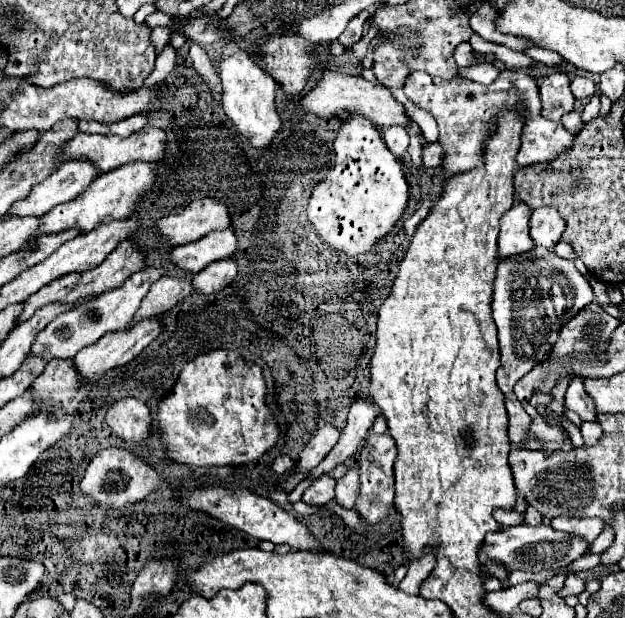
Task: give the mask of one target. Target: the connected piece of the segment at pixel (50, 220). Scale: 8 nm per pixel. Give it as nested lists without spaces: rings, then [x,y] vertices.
[[[135,161],[135,163],[123,165],[121,169],[113,169],[111,173],[103,173],[103,175],[95,177],[95,181],[75,201],[69,201],[69,203],[63,203],[63,205],[57,205],[55,209],[51,209],[51,213],[47,213],[41,219],[37,233],[33,237],[29,237],[27,243],[31,245],[41,235],[53,235],[53,233],[61,233],[67,229],[77,229],[79,233],[89,233],[109,221],[125,219],[135,209],[135,203],[139,203],[141,199],[145,199],[149,195],[153,181],[155,181],[155,165],[153,163]]]

